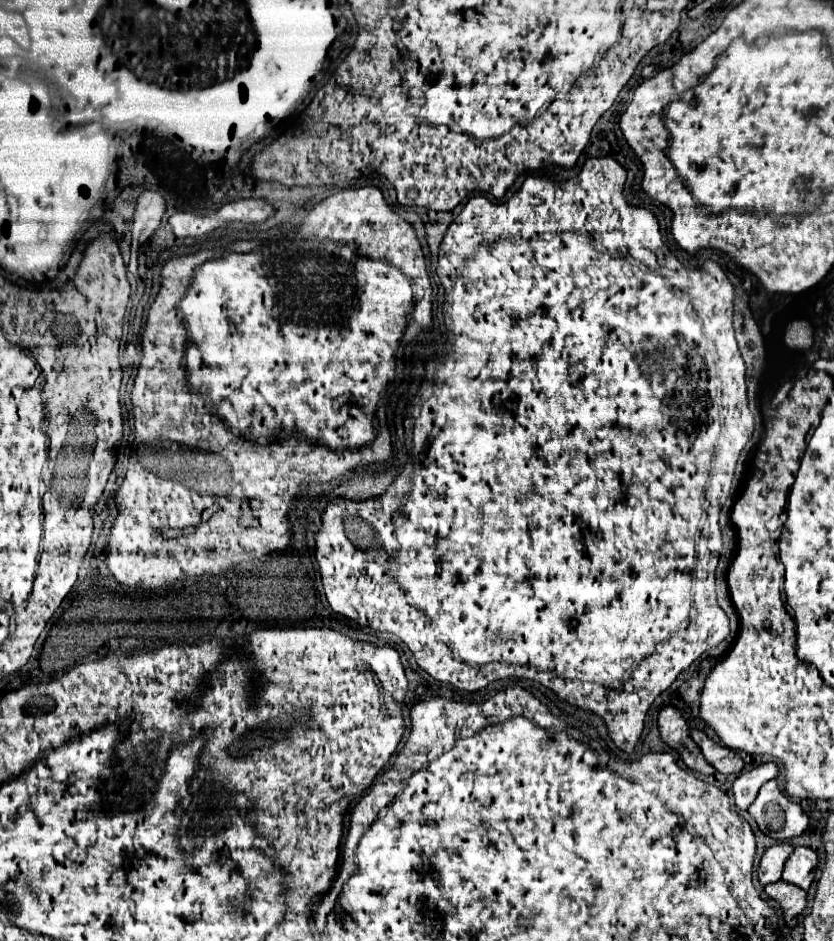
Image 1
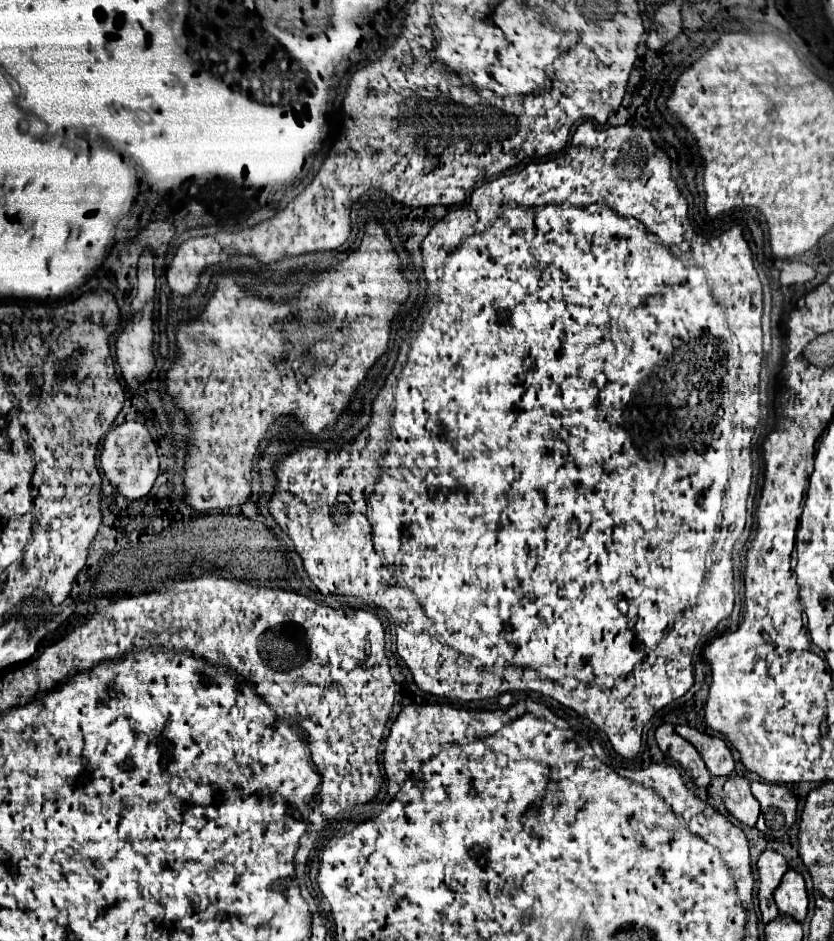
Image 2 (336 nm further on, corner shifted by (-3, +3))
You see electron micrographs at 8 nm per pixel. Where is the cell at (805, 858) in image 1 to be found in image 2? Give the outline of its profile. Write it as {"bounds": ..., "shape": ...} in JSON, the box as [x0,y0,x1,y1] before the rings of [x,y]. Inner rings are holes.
{"bounds":[776,870,808,922],"shape":[[[788,870],[776,888],[776,906],[780,916],[792,916],[796,922],[804,922],[808,914],[808,894],[804,886],[804,878],[796,870]]]}

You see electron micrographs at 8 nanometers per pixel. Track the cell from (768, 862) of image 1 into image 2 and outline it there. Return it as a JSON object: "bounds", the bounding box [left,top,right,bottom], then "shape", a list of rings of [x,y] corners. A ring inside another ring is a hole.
{"bounds":[758,850,788,924],"shape":[[[764,850],[758,858],[758,900],[760,900],[760,912],[762,922],[768,924],[778,916],[778,908],[774,904],[774,890],[778,888],[782,876],[788,870],[788,862],[782,854],[774,850]]]}

